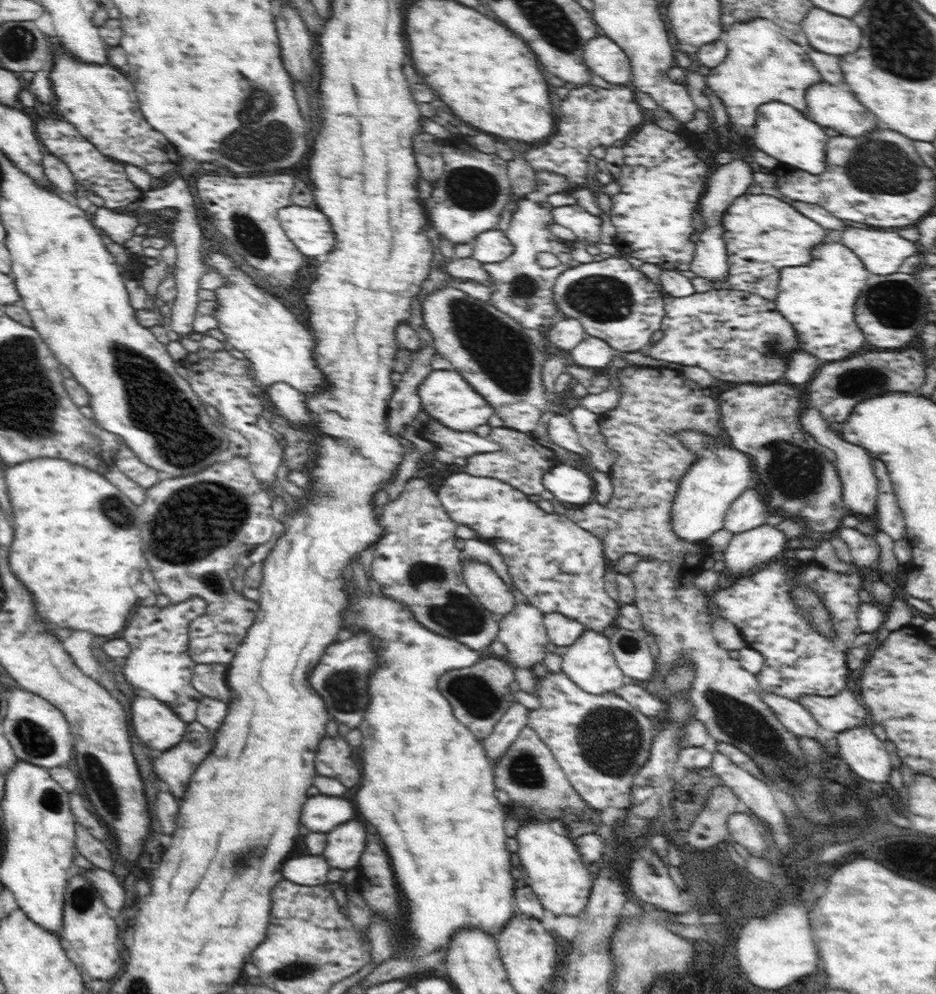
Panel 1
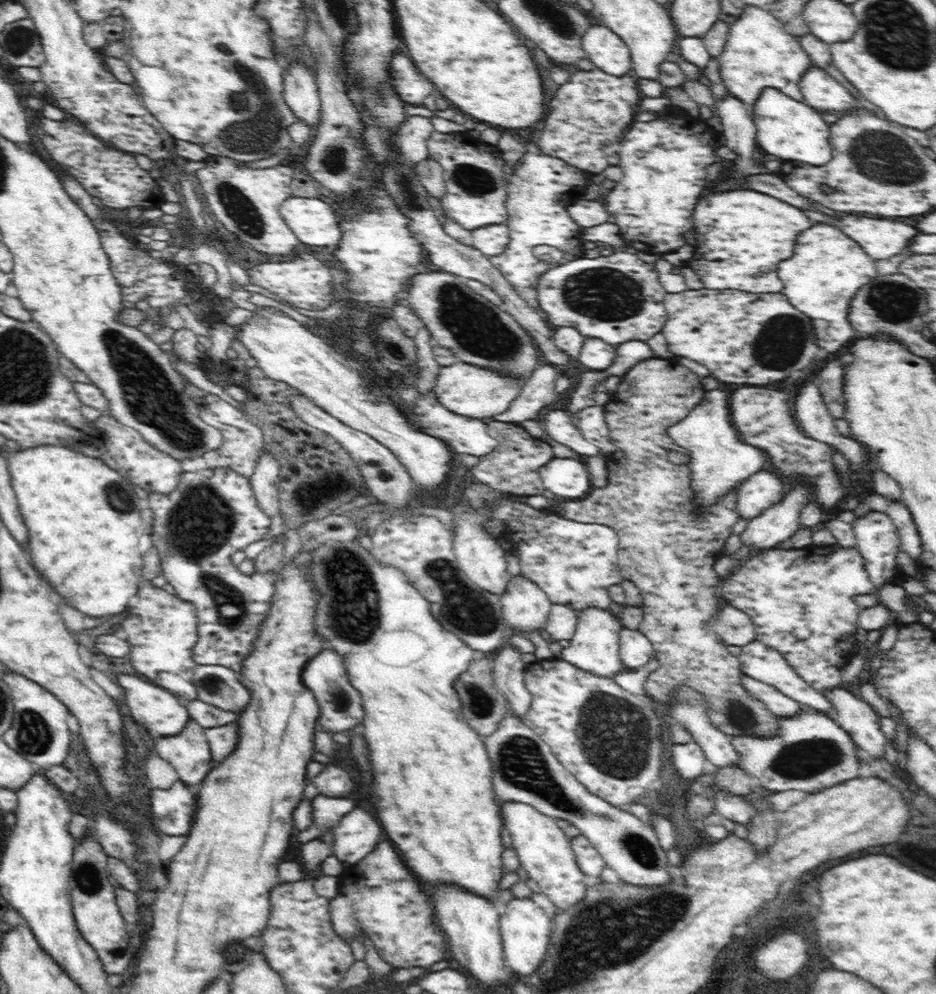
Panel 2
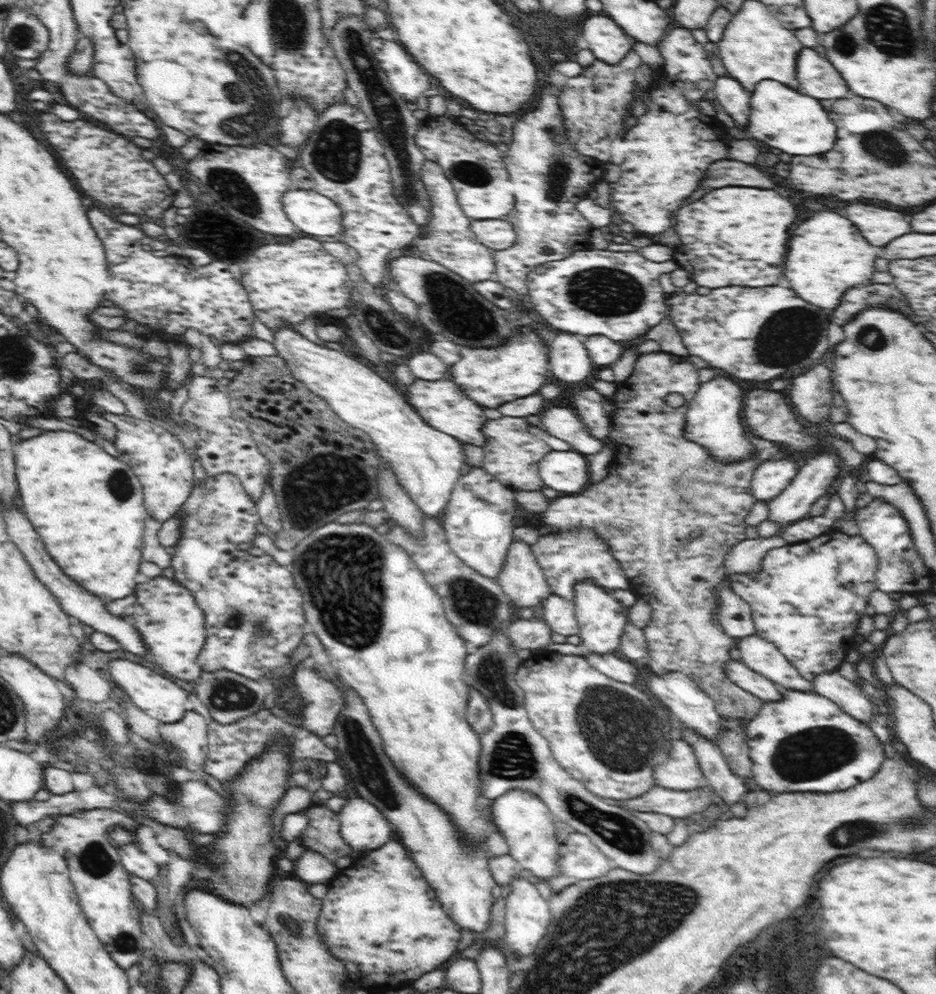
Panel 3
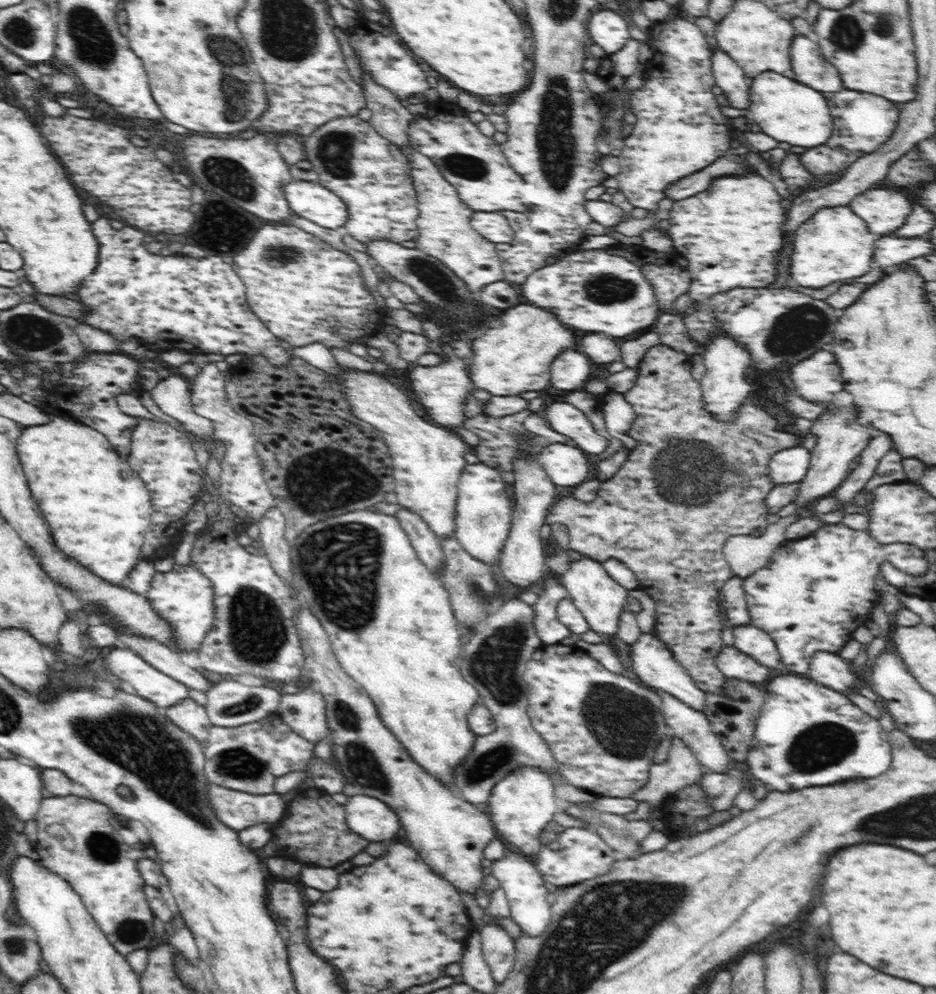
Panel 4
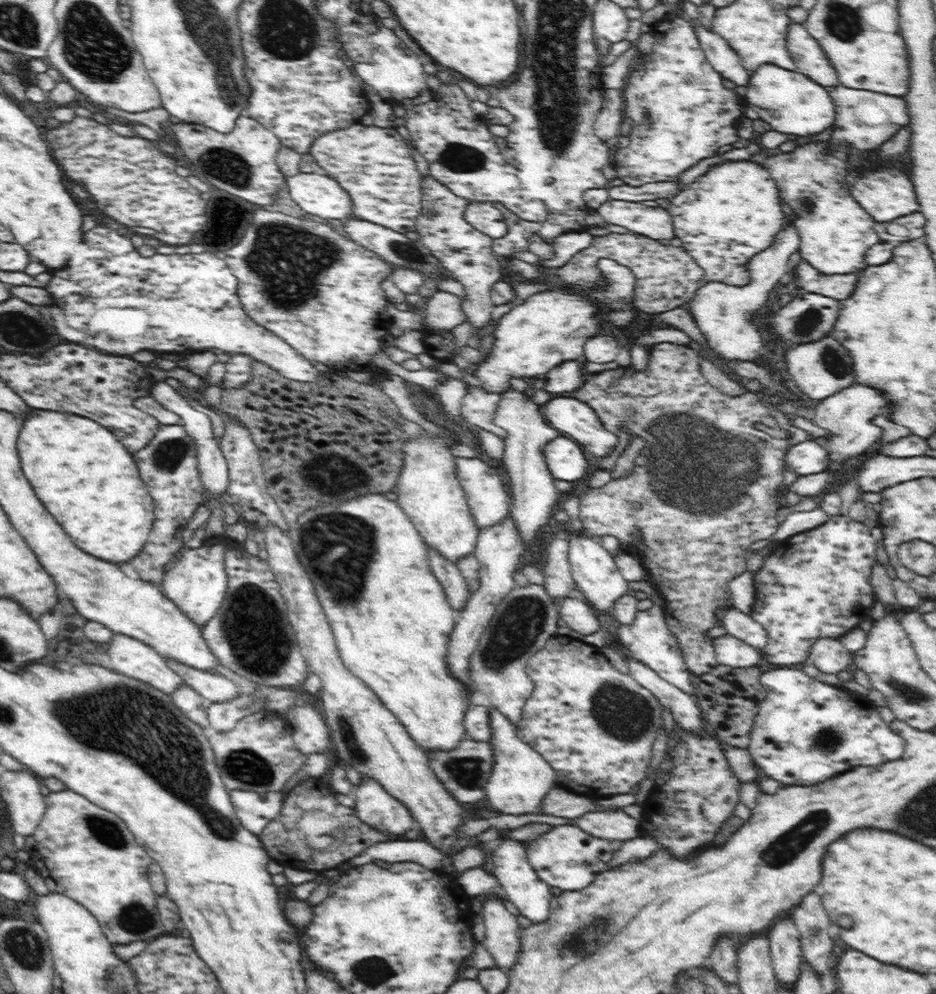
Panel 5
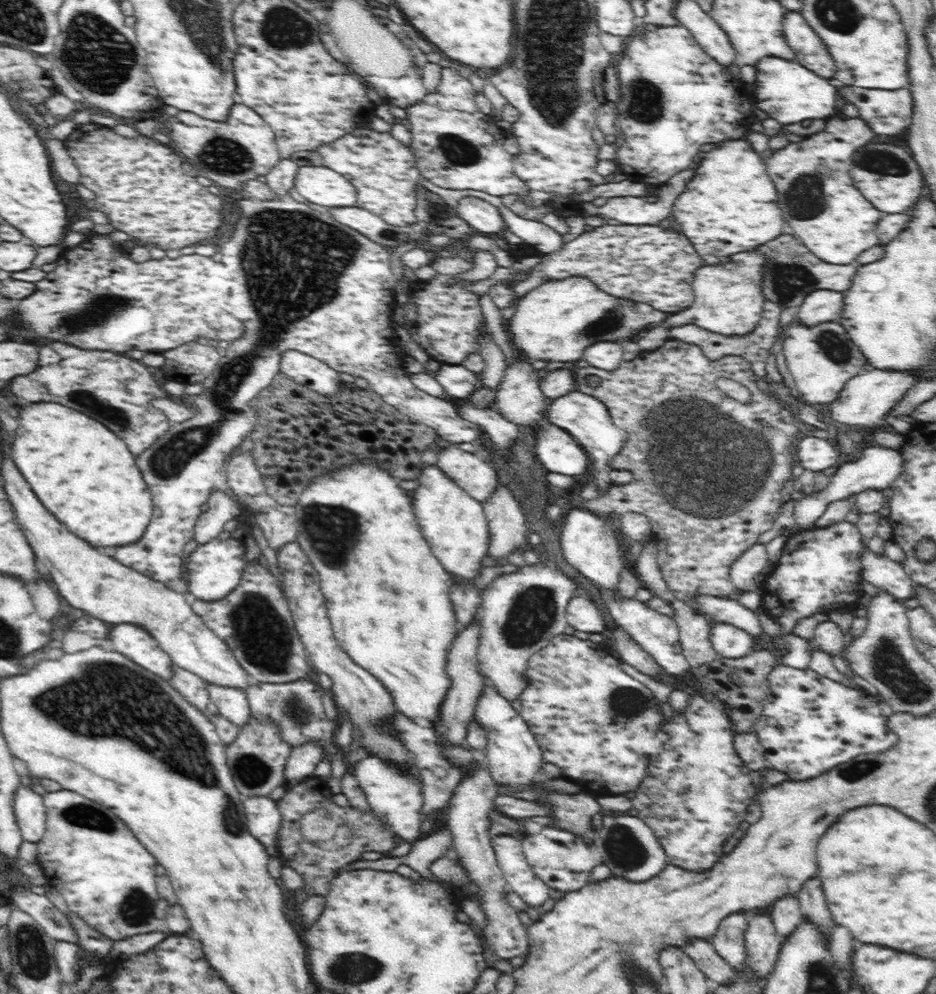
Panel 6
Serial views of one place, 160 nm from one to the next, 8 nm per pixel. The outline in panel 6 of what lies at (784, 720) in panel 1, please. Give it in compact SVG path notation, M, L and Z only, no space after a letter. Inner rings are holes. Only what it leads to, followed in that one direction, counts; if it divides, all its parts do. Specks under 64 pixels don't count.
M713 623L710 630L713 650L724 658L744 658L753 651L754 637L732 624Z

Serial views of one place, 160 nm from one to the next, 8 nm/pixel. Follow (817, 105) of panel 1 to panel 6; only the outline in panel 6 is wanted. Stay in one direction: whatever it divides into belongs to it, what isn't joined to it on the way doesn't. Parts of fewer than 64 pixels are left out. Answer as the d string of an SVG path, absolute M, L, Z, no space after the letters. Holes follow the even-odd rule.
M786 11L784 18L784 36L792 46L796 61L802 66L815 72L818 76L834 81L837 68L828 52L824 41L816 31L802 18L801 11Z

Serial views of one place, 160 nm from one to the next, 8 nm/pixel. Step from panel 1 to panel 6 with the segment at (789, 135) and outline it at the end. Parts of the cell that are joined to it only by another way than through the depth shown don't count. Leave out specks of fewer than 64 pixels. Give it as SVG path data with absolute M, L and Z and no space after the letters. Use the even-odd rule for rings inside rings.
M769 56L761 58L755 64L756 80L752 86L752 94L756 98L756 106L768 112L780 124L802 122L803 120L824 120L837 113L837 84L827 78L818 76L815 72L800 65L798 61Z

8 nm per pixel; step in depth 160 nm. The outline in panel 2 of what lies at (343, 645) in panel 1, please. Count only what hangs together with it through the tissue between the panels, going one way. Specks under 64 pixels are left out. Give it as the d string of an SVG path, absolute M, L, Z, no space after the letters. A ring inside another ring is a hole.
M324 650L314 656L302 671L305 686L314 694L319 706L317 726L330 733L348 731L363 721L365 712L362 706L362 696L354 689L347 675L346 663L340 655L332 650Z

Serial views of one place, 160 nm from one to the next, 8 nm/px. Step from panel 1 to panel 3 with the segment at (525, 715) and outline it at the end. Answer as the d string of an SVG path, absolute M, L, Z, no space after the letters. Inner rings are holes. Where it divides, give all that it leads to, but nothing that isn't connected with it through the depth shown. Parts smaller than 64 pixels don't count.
M544 618L518 619L508 625L506 632L517 650L540 651L554 645L552 630Z

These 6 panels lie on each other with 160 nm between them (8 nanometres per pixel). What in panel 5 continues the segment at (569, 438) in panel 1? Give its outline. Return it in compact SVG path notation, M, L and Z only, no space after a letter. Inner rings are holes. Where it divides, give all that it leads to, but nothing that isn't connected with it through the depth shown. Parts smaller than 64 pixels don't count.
M566 395L551 398L544 405L544 416L554 429L575 440L583 450L590 452L596 458L608 456L614 450L614 446L618 444L618 436L606 430L594 409L577 398L566 397Z

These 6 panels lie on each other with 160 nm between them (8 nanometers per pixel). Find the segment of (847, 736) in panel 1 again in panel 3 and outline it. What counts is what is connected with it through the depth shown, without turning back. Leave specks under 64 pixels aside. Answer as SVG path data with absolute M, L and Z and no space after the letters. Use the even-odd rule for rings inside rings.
M838 670L817 674L811 681L817 694L832 700L844 713L854 716L866 725L872 720L874 704L866 698L859 682L844 678Z

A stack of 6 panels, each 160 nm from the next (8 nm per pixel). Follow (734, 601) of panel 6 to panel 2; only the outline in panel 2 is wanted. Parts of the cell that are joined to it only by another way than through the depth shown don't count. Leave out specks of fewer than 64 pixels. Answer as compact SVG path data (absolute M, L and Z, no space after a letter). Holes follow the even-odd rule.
M755 639L753 642L742 646L742 652L740 652L740 656L737 658L740 660L744 675L748 675L776 688L785 696L792 698L792 700L799 702L807 708L816 709L816 711L820 711L820 713L824 713L828 715L828 717L832 717L832 719L835 717L835 710L832 708L832 703L824 697L824 694L815 690L812 686L809 686L806 681L802 680L802 677L794 671L794 667L790 666L782 657L782 654L764 644L764 642Z

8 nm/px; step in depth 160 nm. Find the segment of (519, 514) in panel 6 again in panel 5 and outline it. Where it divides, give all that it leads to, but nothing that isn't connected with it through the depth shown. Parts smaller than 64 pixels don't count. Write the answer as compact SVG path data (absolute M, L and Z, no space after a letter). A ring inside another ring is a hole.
M510 514L498 524L479 530L474 555L479 560L479 587L471 594L464 608L458 612L456 626L448 644L447 670L457 678L470 692L475 692L475 685L468 677L468 666L474 650L478 647L481 635L490 623L497 604L516 586L512 579L520 556L524 554L524 543L520 531Z

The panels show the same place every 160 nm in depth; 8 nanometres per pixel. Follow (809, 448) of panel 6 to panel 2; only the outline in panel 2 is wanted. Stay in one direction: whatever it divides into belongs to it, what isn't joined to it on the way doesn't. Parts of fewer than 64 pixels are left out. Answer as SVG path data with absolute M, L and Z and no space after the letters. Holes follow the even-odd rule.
M763 469L755 472L738 486L736 511L740 519L752 520L760 516L782 498L783 492L780 475Z

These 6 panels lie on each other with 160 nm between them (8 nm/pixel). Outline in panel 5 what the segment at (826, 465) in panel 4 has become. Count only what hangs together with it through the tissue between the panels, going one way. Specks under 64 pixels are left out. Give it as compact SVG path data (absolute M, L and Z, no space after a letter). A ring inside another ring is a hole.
M854 383L840 392L821 400L814 407L813 423L827 432L831 432L832 438L828 441L826 451L828 451L828 468L832 472L842 472L842 465L849 458L854 458L858 454L870 448L878 438L881 437L882 428L873 423L873 419L882 414L888 405L888 399L882 396L882 391L870 386Z

